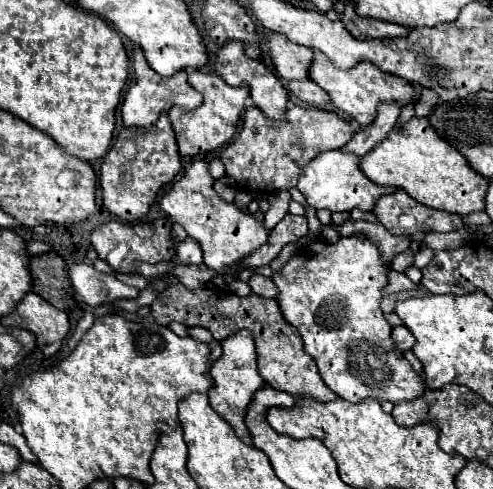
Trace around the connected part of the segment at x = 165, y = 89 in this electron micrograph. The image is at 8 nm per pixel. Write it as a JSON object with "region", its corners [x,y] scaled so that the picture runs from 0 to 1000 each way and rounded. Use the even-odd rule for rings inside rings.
{"region":[[[284,96],[272,100],[272,157],[260,174],[260,190],[247,211],[247,247],[256,260],[300,260],[316,252],[316,239],[329,227],[341,227],[349,215],[365,215],[369,223],[398,223],[410,211],[410,194],[389,182],[389,174],[377,162],[377,145],[365,145],[349,157],[325,157],[296,125]]]}

